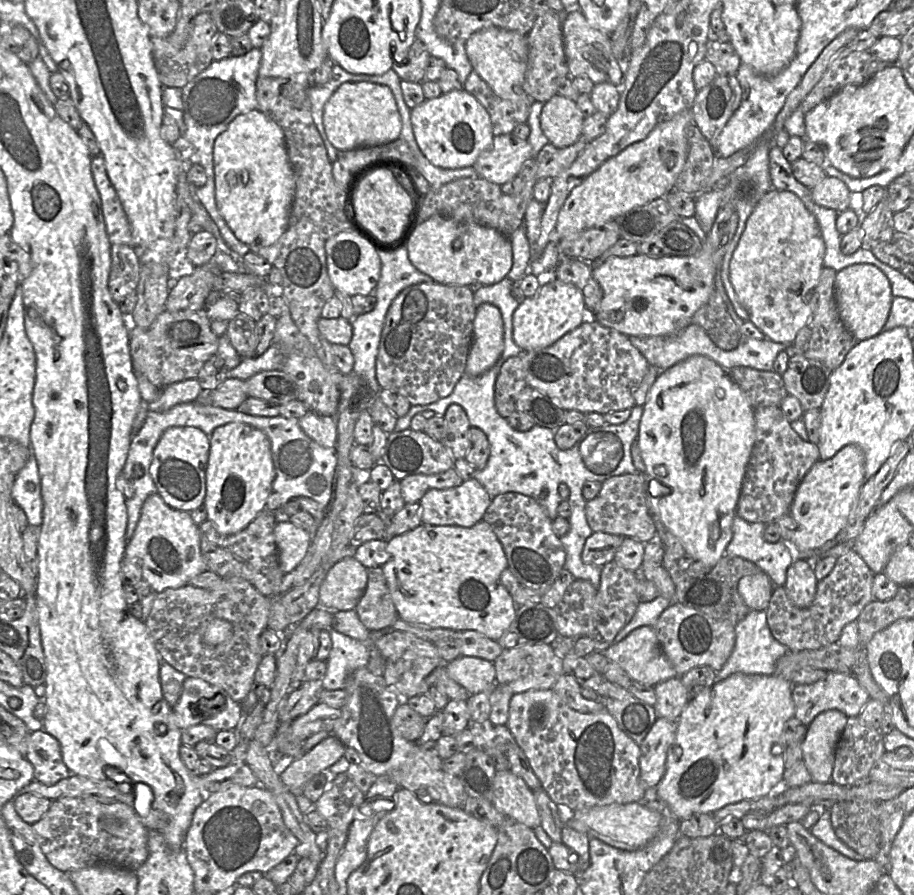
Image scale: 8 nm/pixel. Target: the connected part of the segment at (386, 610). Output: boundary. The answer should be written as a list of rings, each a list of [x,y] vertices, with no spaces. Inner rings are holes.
[[[382,567],[366,570],[366,586],[354,608],[360,622],[373,634],[401,631],[418,637],[454,636],[448,629],[421,629],[397,618]]]

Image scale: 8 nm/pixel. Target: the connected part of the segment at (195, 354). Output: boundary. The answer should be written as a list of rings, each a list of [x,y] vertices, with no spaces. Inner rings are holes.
[[[203,311],[160,313],[148,328],[129,325],[129,349],[135,373],[143,374],[155,387],[162,389],[173,383],[196,379],[204,364],[217,353],[219,337],[211,329],[211,320]]]

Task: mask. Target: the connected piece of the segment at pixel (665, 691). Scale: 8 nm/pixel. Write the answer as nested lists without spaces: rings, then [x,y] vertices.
[[[673,677],[654,687],[656,704],[654,709],[657,718],[677,721],[688,703],[687,690],[681,677]]]

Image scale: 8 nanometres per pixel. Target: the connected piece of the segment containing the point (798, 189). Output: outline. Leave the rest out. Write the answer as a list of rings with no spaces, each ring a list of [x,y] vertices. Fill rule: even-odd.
[[[774,145],[769,153],[769,171],[773,188],[779,191],[790,191],[798,196],[806,208],[818,215],[838,213],[830,208],[819,206],[813,201],[812,192],[802,185],[794,176],[791,163],[783,156],[782,150]]]

